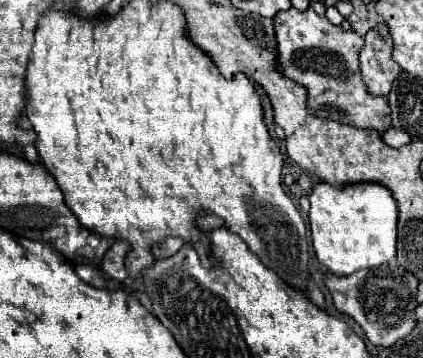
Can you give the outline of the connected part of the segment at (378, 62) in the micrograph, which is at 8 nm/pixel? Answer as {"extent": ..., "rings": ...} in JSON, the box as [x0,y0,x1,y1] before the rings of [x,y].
{"extent":[360,23,400,97],"rings":[[[384,23],[370,29],[364,37],[366,45],[360,51],[360,71],[368,85],[368,93],[374,97],[386,97],[392,89],[392,81],[400,73],[400,65],[392,59],[392,39]]]}

